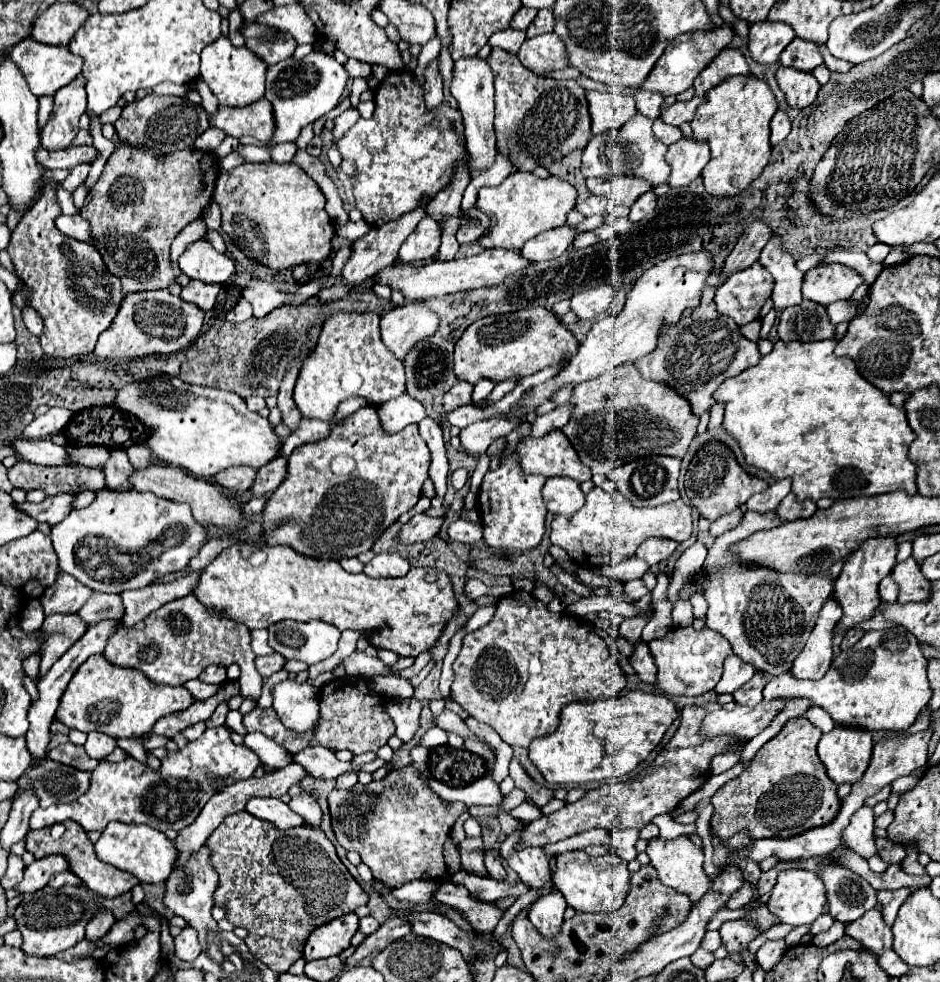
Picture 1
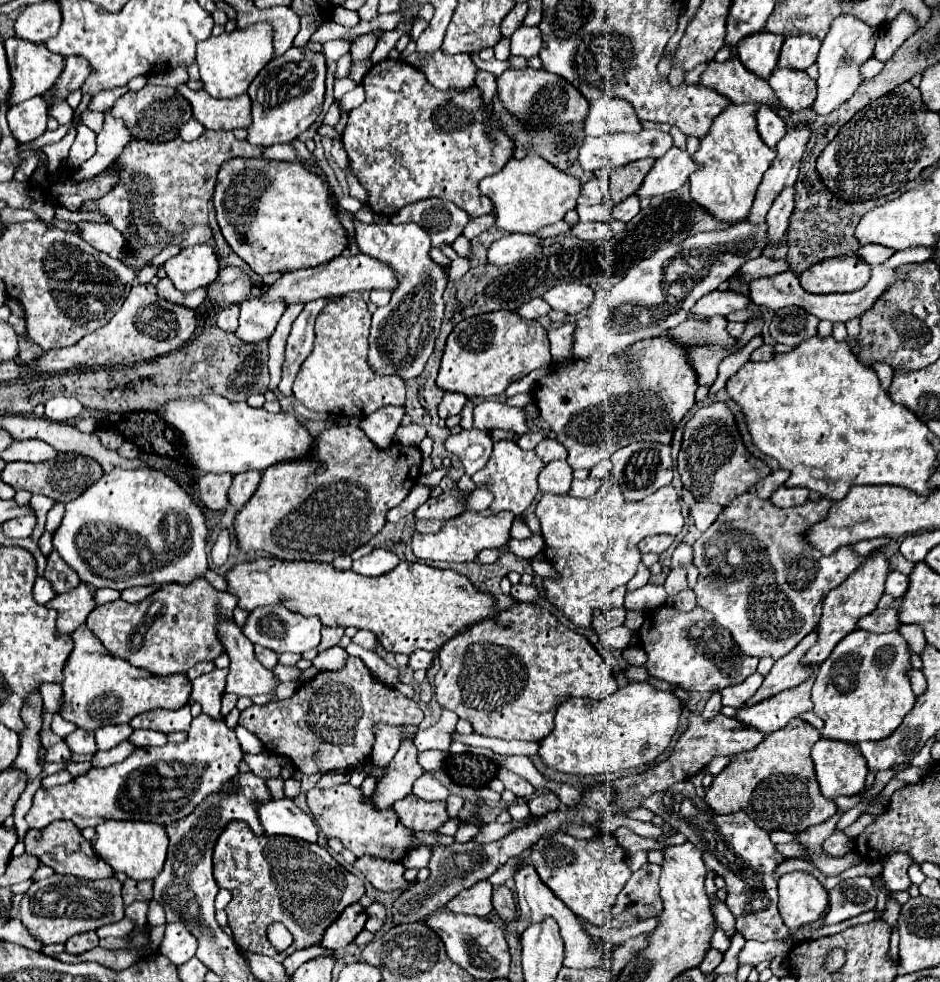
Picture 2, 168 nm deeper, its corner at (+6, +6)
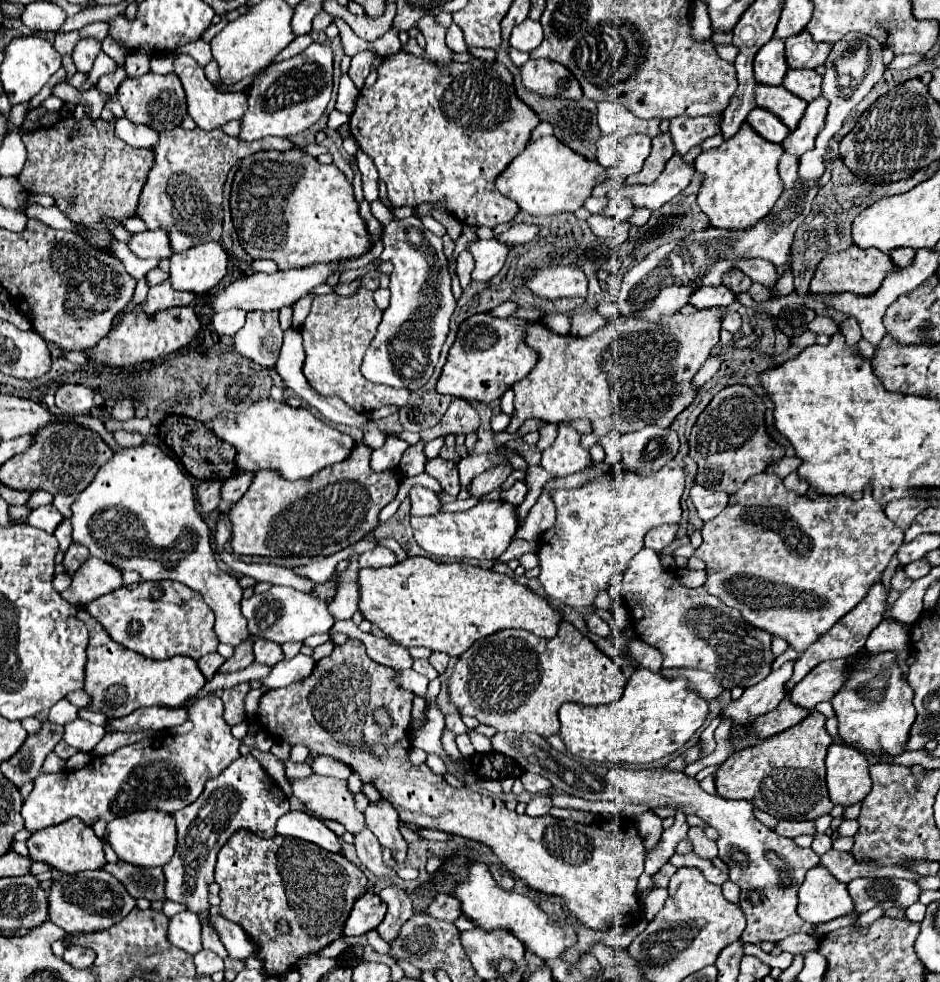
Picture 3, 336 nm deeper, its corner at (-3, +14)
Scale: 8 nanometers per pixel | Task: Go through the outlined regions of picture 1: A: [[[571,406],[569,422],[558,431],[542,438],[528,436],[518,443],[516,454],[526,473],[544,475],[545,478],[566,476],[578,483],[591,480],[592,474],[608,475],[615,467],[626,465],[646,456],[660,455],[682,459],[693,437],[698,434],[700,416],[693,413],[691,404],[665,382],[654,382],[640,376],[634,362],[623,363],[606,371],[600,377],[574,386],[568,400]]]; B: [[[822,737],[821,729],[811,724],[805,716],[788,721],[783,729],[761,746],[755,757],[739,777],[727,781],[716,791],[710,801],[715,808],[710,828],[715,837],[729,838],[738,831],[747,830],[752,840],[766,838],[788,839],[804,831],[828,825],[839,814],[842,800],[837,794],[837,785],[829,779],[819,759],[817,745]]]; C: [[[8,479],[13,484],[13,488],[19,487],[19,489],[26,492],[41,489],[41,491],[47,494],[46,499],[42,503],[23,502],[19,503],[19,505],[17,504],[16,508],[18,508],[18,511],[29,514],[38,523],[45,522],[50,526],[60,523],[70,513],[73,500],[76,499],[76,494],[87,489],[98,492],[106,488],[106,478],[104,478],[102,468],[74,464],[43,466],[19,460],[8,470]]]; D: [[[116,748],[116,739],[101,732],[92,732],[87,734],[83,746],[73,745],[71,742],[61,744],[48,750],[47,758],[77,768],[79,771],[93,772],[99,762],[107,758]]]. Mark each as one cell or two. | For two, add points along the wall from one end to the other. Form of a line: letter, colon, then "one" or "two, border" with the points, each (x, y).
A: two, border (560, 429), (578, 458), (590, 470), (591, 474)
B: one
C: two, border (75, 494), (70, 491), (47, 496)
D: two, border (83, 746), (84, 751), (89, 756), (100, 761)

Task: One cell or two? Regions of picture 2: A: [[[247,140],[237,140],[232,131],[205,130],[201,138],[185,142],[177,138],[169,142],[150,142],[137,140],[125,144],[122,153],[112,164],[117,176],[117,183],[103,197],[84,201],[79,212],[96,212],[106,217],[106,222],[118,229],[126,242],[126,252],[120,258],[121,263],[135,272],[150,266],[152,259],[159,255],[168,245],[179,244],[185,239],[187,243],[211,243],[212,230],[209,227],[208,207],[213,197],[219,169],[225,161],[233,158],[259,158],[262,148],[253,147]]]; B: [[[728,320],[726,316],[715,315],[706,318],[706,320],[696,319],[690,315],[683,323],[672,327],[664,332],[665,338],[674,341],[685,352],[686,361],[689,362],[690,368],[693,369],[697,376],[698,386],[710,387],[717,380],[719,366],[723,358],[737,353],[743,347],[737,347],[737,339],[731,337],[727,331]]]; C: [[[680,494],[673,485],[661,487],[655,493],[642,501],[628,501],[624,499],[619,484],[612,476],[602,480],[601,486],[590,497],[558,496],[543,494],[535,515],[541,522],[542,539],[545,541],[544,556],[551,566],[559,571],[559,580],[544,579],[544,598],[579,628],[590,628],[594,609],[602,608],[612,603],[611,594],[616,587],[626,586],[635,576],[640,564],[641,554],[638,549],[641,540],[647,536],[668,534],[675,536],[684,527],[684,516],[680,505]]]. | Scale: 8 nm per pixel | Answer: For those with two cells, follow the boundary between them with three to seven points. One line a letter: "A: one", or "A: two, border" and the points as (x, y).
A: one
B: one
C: one

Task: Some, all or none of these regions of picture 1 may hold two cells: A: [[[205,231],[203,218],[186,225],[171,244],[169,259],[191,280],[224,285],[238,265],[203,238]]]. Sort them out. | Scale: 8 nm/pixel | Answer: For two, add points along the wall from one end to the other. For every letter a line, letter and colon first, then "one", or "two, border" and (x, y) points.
A: two, border (202, 238), (200, 237), (195, 240), (180, 254), (177, 260), (178, 263)

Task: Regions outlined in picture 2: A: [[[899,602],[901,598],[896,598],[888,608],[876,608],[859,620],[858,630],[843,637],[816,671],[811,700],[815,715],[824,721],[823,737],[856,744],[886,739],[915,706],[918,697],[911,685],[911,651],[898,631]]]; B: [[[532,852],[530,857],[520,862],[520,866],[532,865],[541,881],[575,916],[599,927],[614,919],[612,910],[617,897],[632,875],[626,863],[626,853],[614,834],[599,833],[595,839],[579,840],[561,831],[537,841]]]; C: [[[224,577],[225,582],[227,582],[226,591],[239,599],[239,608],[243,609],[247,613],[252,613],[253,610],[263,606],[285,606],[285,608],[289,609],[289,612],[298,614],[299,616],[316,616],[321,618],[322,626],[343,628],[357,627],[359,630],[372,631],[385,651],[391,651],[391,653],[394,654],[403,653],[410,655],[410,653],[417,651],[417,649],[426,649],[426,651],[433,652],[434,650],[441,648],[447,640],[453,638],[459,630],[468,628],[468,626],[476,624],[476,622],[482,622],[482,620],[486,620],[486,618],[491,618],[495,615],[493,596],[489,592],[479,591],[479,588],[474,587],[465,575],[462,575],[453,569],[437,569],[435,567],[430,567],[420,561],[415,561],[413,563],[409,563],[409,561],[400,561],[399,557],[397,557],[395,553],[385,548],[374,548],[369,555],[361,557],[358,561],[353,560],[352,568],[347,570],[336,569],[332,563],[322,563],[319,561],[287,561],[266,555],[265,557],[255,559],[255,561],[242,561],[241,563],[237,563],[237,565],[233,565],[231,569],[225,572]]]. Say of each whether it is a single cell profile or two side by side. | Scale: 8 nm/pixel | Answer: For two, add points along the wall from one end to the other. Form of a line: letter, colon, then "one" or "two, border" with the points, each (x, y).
A: two, border (858, 629), (861, 628), (873, 632), (897, 630)
B: one
C: two, border (400, 561), (387, 572), (374, 576), (367, 576), (351, 570)

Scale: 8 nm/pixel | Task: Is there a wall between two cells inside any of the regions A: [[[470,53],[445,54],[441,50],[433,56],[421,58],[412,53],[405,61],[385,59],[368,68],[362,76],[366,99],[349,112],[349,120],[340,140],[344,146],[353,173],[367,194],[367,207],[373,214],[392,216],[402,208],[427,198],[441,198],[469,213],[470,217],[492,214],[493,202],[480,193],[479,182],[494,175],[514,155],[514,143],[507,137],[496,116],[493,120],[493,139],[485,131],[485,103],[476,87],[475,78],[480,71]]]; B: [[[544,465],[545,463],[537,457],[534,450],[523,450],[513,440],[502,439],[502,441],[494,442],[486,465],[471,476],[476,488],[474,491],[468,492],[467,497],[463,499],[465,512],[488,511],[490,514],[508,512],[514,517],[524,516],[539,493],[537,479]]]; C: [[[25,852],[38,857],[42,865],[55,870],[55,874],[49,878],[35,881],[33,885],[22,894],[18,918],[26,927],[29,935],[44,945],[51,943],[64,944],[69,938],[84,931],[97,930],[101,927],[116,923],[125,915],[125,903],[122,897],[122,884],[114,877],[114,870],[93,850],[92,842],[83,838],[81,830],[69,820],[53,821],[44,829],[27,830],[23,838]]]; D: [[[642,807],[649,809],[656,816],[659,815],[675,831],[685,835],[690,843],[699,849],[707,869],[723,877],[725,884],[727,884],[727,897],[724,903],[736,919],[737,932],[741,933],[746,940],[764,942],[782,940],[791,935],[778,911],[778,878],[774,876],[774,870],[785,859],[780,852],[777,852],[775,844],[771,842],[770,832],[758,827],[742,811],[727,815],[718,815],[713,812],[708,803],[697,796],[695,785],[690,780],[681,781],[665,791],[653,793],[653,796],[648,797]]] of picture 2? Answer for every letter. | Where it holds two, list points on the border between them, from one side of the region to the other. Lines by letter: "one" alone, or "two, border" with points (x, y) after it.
A: two, border (405, 61), (413, 64), (424, 75), (425, 79), (437, 89), (468, 89), (475, 86)
B: two, border (476, 488), (485, 488), (491, 493), (493, 497), (487, 510)
C: two, border (55, 873), (74, 874), (90, 879), (113, 877)
D: one

